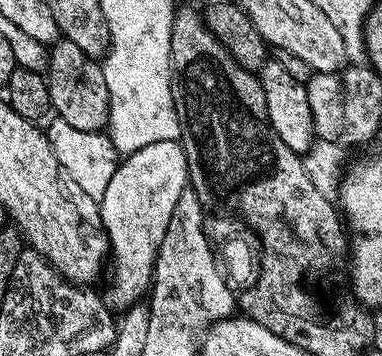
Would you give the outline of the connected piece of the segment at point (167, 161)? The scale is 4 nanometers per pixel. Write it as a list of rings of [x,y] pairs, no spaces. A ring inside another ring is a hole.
[[[175,140],[147,143],[147,147],[139,147],[139,151],[128,154],[118,164],[115,175],[111,175],[111,183],[107,183],[107,191],[103,191],[99,202],[101,226],[105,229],[105,236],[109,238],[111,269],[113,265],[109,286],[103,292],[105,305],[111,311],[130,309],[150,292],[157,252],[163,243],[163,235],[167,235],[167,227],[171,223],[175,203],[179,203],[179,195],[183,195],[183,191],[190,188],[189,173],[191,166],[187,163],[185,149],[180,140]]]

